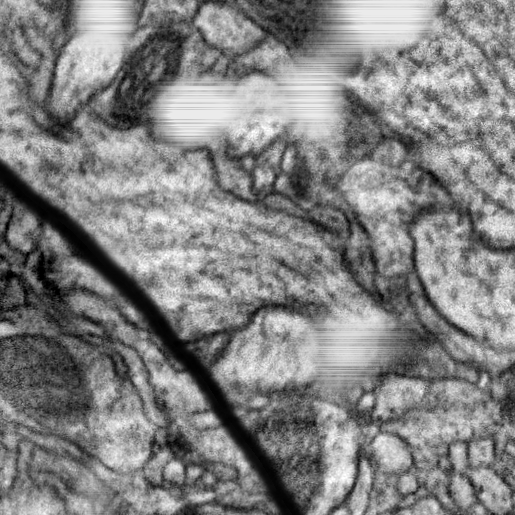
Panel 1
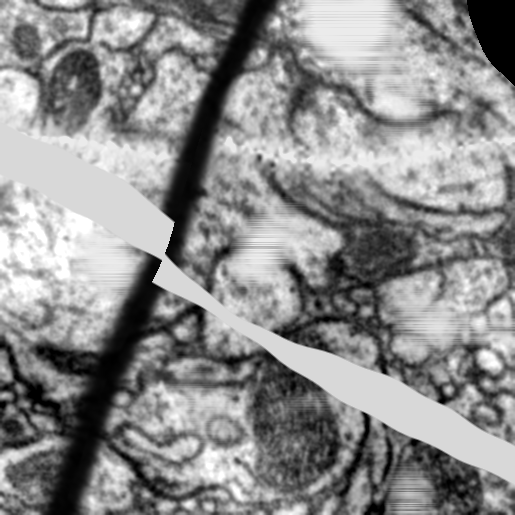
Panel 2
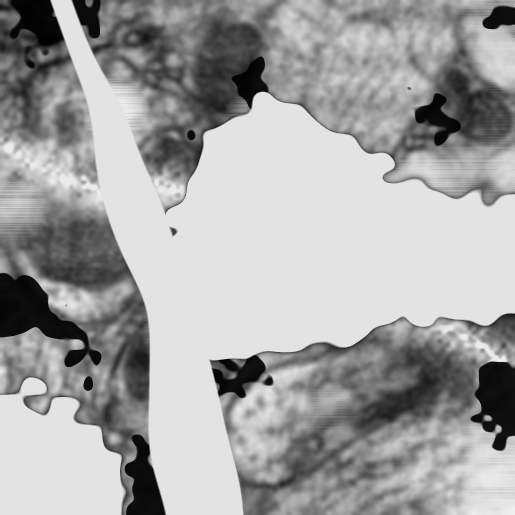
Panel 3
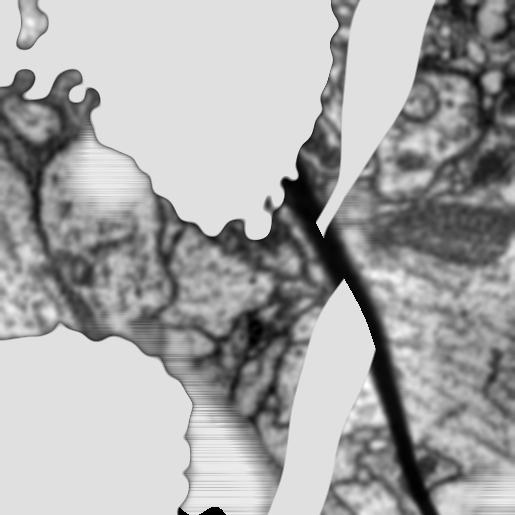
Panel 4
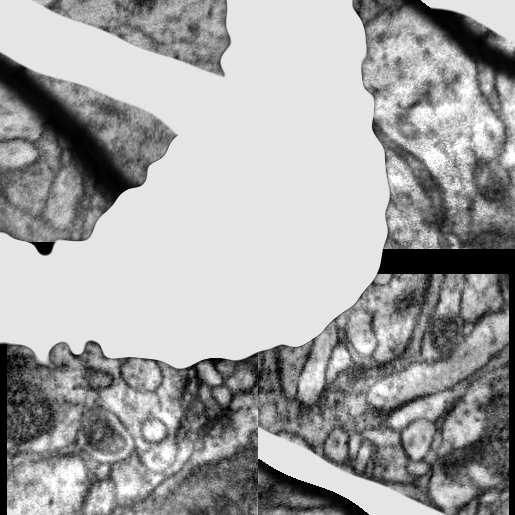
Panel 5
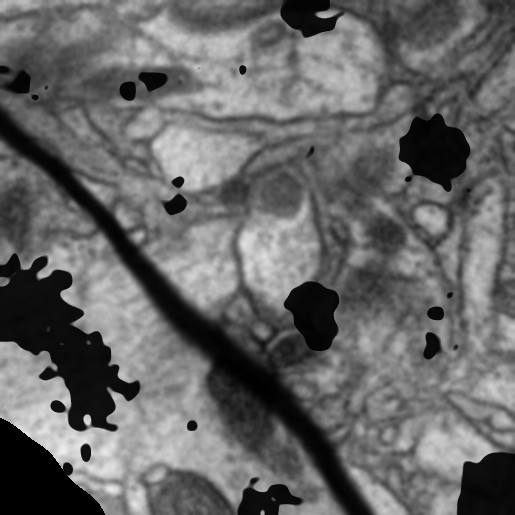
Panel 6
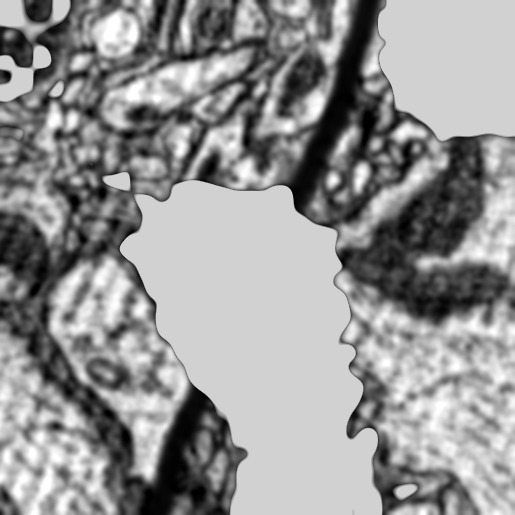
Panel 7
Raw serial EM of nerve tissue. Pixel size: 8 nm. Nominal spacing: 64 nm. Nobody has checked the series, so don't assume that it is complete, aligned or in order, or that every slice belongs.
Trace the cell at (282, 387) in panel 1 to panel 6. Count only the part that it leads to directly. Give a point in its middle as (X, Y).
(280, 255)

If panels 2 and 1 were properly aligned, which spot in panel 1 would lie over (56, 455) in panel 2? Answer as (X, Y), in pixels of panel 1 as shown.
(37, 340)

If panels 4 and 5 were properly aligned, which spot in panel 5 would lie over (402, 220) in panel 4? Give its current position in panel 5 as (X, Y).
(169, 487)

